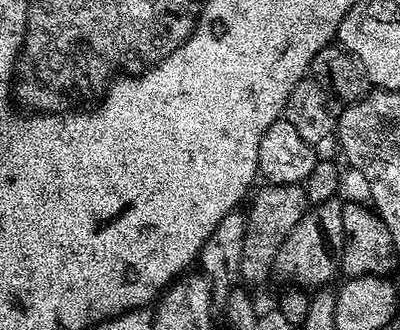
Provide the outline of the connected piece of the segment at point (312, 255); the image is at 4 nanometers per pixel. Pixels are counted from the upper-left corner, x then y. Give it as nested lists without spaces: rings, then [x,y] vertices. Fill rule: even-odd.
[[[334,198],[327,199],[317,204],[313,209],[306,211],[303,218],[294,226],[277,251],[272,263],[272,275],[275,280],[277,278],[289,279],[292,282],[289,284],[300,289],[321,289],[327,288],[331,284],[330,281],[335,271],[338,271],[338,267],[337,264],[335,267],[334,259],[328,251],[323,237],[343,238],[342,207],[343,202],[339,198]]]

